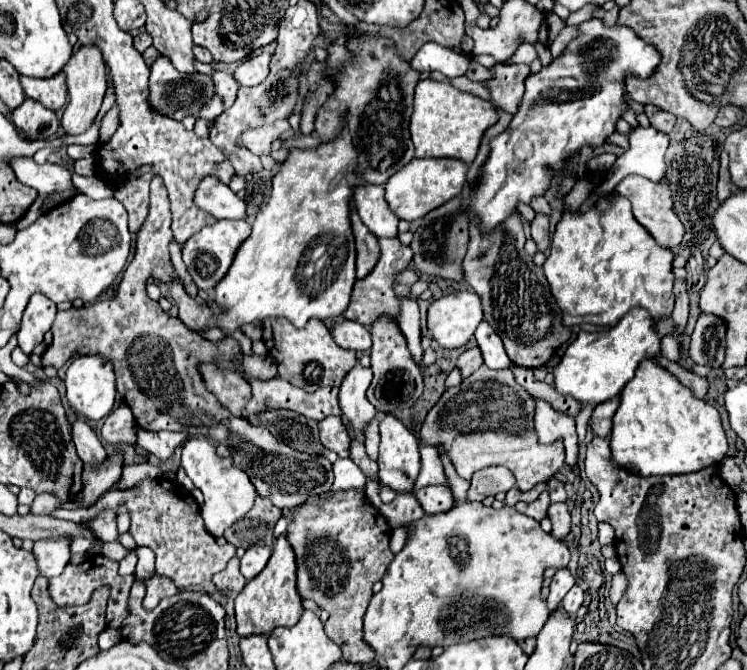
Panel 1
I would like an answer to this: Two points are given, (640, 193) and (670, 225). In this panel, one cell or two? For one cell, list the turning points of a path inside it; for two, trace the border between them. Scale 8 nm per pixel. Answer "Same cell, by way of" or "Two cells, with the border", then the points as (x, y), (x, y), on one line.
Same cell, by way of (653, 210)

